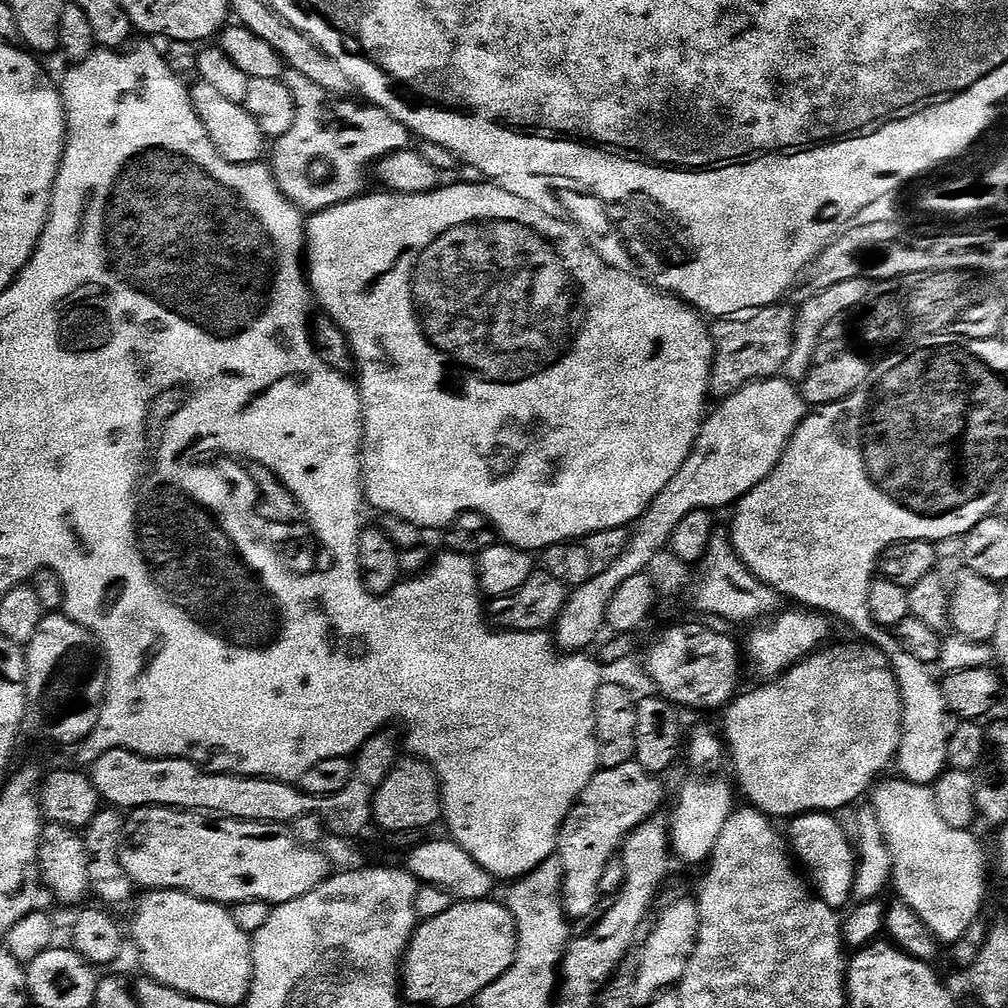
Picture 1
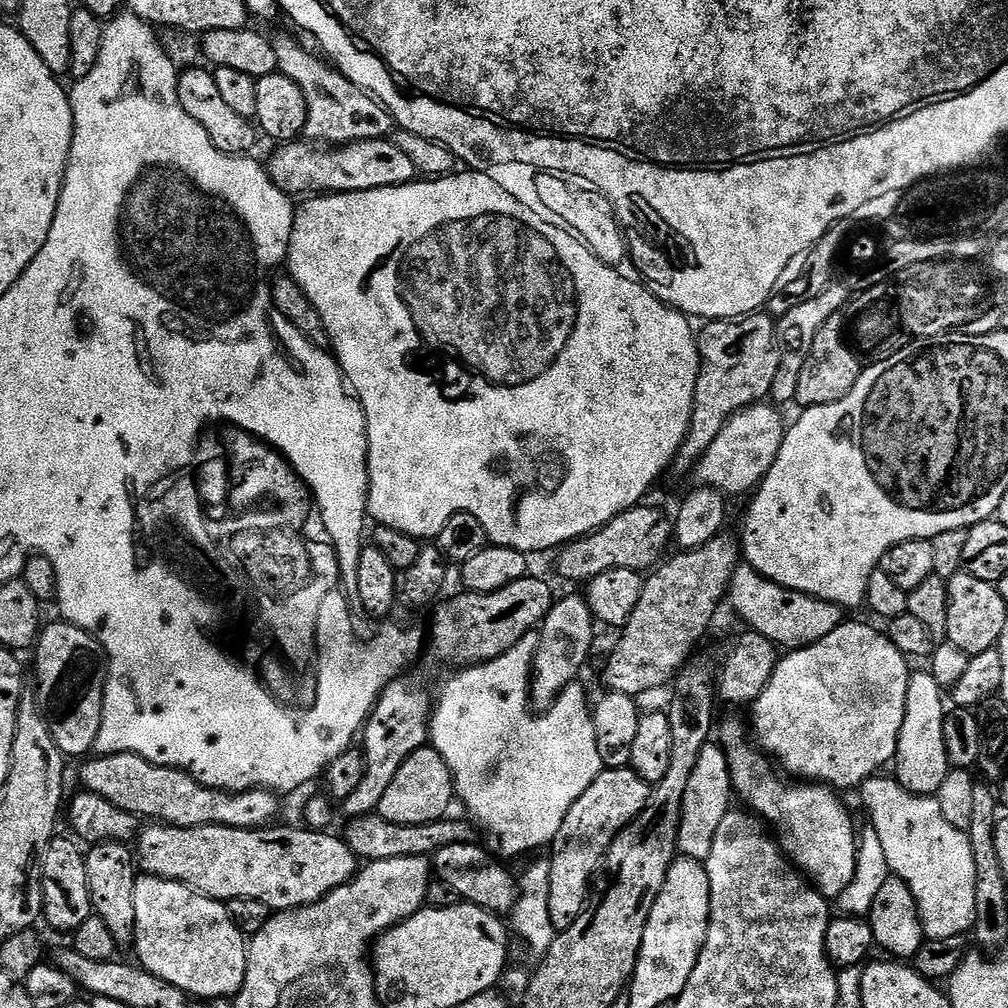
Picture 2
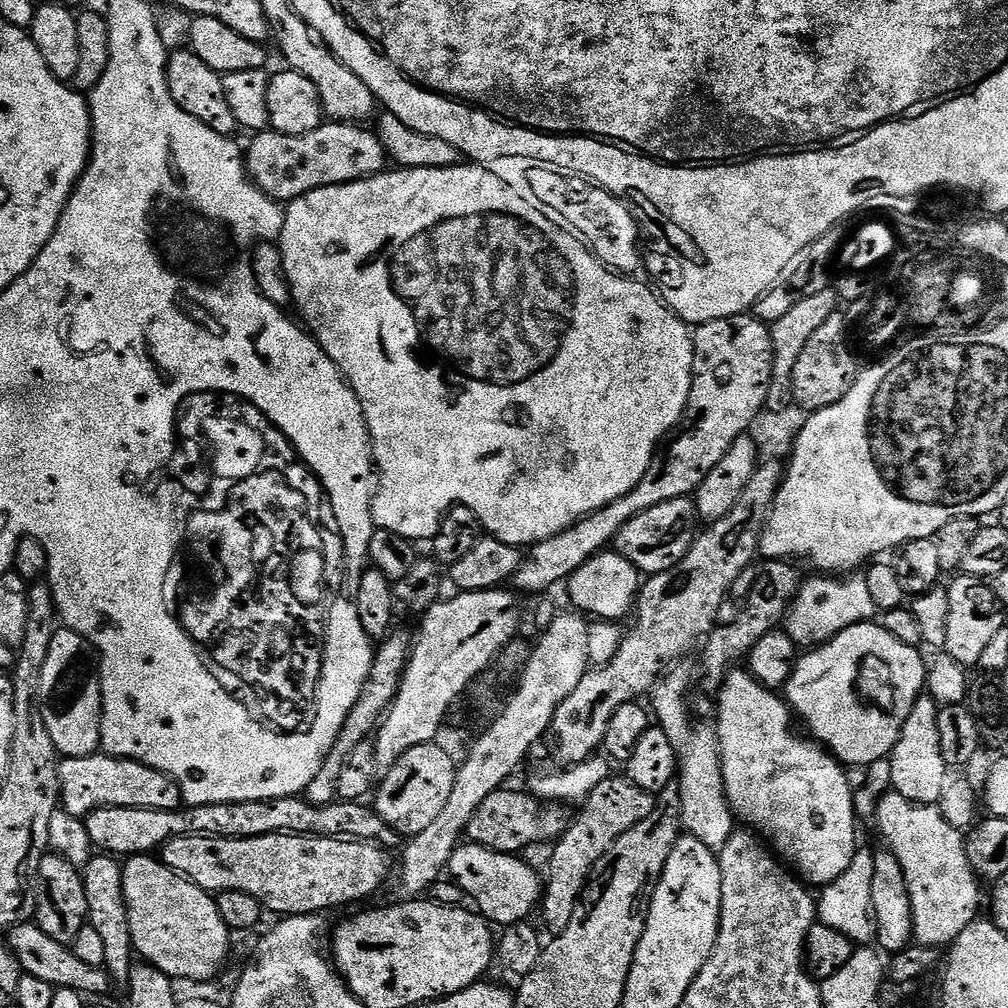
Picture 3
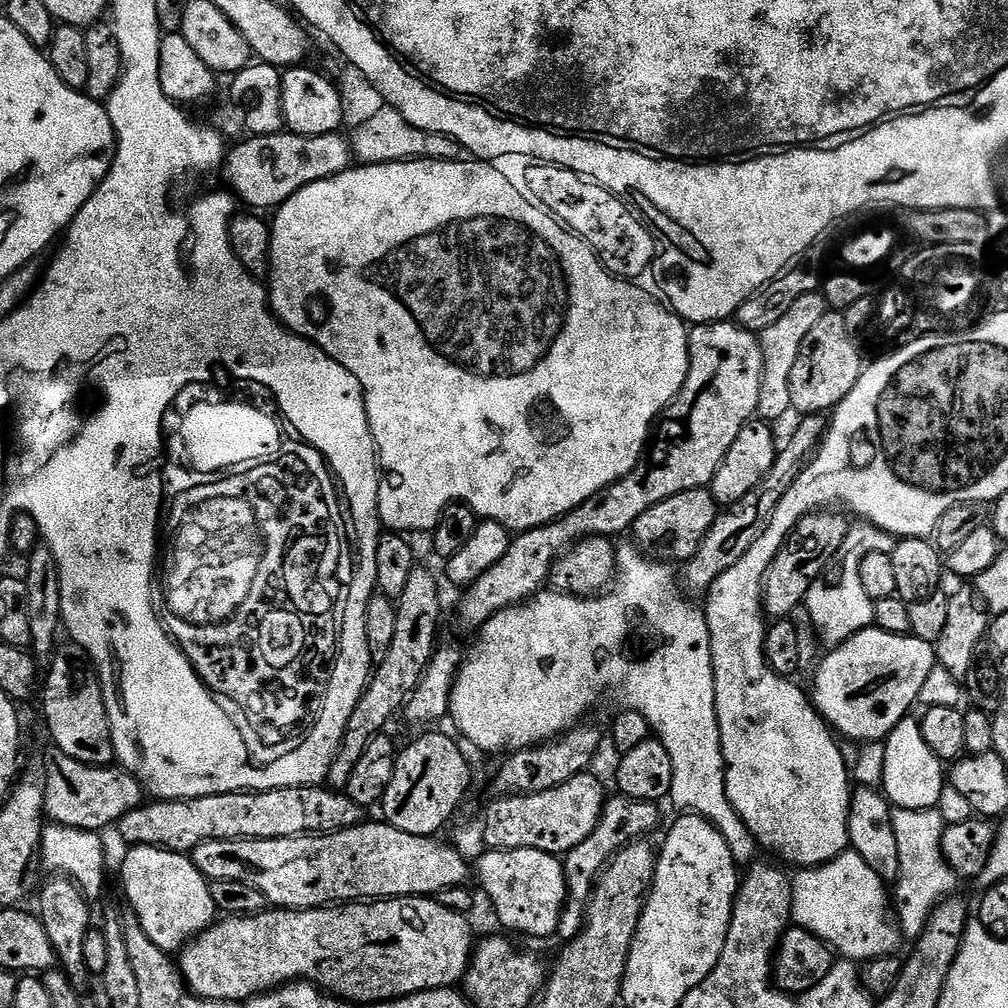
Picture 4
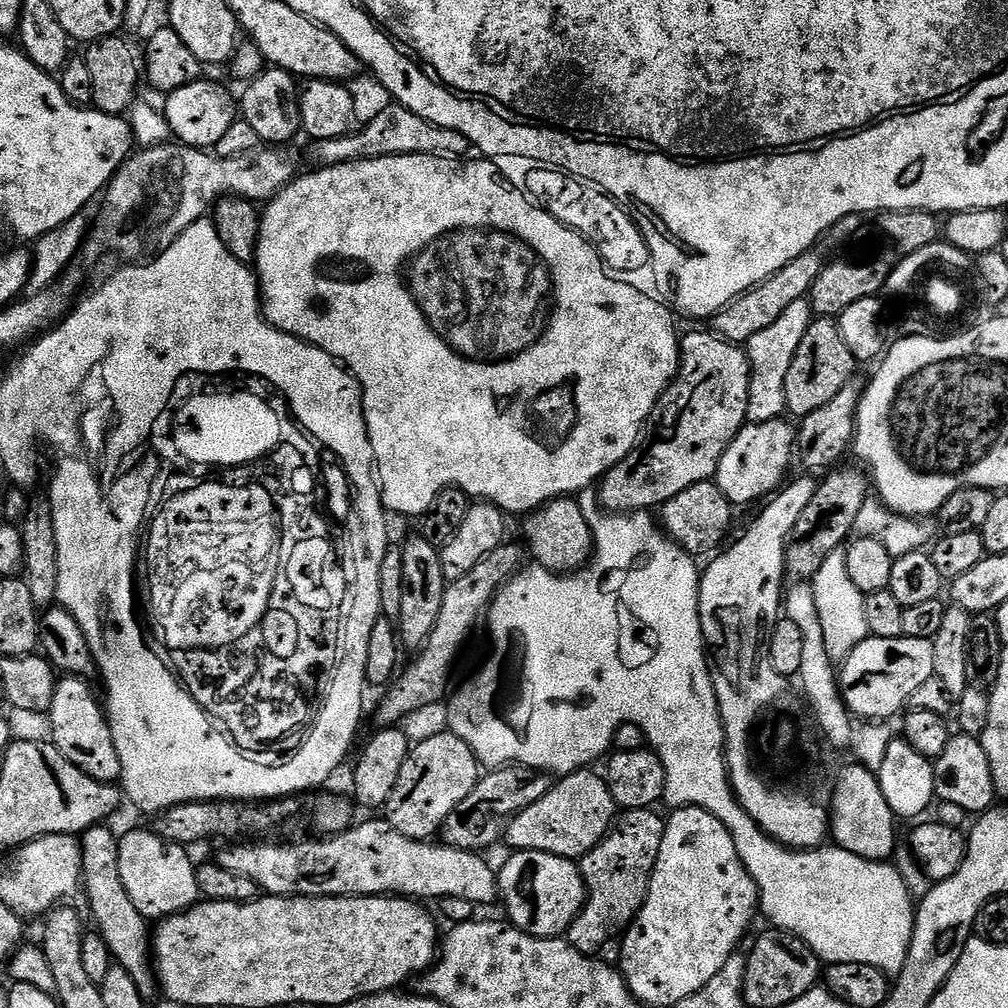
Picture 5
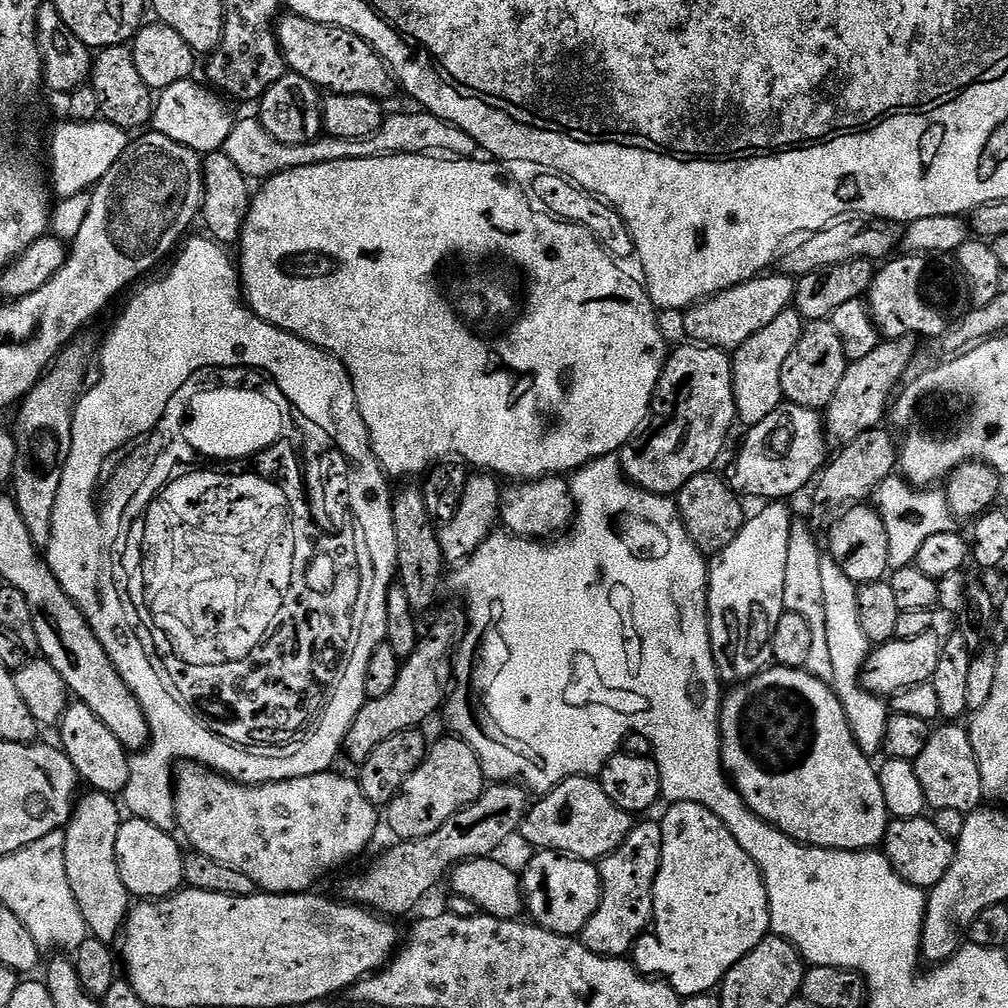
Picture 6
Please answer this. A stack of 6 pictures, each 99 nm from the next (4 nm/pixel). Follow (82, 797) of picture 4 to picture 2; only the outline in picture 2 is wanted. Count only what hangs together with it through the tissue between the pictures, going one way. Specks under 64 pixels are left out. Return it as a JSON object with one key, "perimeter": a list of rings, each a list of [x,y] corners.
{"perimeter":[[[119,752],[113,756],[96,756],[95,758],[88,758],[83,761],[84,769],[80,772],[80,780],[85,789],[94,794],[98,794],[102,798],[106,798],[106,802],[114,802],[116,808],[121,808],[123,812],[128,812],[131,816],[137,818],[147,818],[152,822],[163,822],[165,825],[171,826],[173,828],[197,828],[203,824],[217,824],[218,826],[226,826],[227,828],[267,828],[273,823],[272,820],[280,812],[280,800],[281,797],[277,793],[271,792],[268,788],[251,788],[245,792],[226,792],[223,788],[204,788],[197,780],[192,777],[191,771],[185,770],[183,768],[167,768],[161,764],[155,764],[150,762],[146,758],[142,758],[138,754],[133,752]]]}

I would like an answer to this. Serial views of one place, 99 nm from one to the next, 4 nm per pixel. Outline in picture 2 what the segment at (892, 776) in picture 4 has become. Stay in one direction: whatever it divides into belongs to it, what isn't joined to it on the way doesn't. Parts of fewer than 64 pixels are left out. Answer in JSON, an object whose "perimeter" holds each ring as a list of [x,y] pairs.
{"perimeter":[[[918,670],[912,672],[910,686],[906,690],[906,718],[902,722],[902,730],[896,747],[894,761],[895,779],[914,796],[930,796],[942,786],[946,774],[950,771],[946,754],[946,734],[944,733],[944,717],[946,715],[945,689],[934,682],[931,671]]]}

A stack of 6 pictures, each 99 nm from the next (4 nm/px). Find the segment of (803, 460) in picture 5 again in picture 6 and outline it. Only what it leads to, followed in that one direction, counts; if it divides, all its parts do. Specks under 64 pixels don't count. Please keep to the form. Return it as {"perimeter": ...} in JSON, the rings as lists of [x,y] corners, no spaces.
{"perimeter":[[[908,338],[885,339],[871,354],[866,354],[866,358],[849,363],[846,374],[842,374],[838,391],[822,412],[829,441],[836,443],[837,440],[837,445],[843,446],[854,442],[858,434],[866,434],[866,430],[881,427],[885,423],[902,381],[909,375],[908,367],[912,364],[911,343],[913,341]]]}

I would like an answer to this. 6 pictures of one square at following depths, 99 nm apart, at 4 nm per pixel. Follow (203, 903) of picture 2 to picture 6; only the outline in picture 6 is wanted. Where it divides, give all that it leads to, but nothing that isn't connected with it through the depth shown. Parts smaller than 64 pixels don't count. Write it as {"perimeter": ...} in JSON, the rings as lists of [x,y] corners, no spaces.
{"perimeter":[[[128,818],[121,823],[116,847],[118,874],[122,874],[122,882],[129,897],[155,902],[181,891],[184,884],[185,853],[180,852],[179,843],[181,841],[172,832],[158,830],[158,826],[145,820]]]}

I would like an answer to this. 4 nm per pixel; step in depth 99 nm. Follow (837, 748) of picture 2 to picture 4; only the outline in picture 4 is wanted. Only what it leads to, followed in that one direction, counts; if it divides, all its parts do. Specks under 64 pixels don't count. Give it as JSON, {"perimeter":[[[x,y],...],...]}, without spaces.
{"perimeter":[[[875,626],[854,634],[844,644],[831,649],[827,655],[815,669],[816,681],[810,687],[810,699],[826,723],[841,737],[844,735],[843,739],[848,742],[880,742],[887,738],[894,726],[898,726],[898,722],[902,722],[913,711],[912,707],[917,707],[926,677],[930,670],[938,666],[936,650],[930,642],[922,642],[922,638],[911,634],[886,634],[886,630]]]}

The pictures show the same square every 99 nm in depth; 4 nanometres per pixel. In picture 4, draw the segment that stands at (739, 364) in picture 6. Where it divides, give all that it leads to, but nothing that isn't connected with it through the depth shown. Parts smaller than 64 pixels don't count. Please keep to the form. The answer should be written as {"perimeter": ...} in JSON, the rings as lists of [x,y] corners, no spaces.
{"perimeter":[[[817,290],[806,294],[806,298],[798,298],[786,314],[782,314],[779,322],[774,326],[759,333],[762,346],[762,390],[758,390],[758,416],[765,422],[780,420],[784,415],[792,412],[790,402],[790,373],[794,371],[794,361],[798,359],[798,350],[802,350],[802,342],[806,342],[806,334],[810,334],[811,328],[830,311],[824,301],[823,291]]]}

